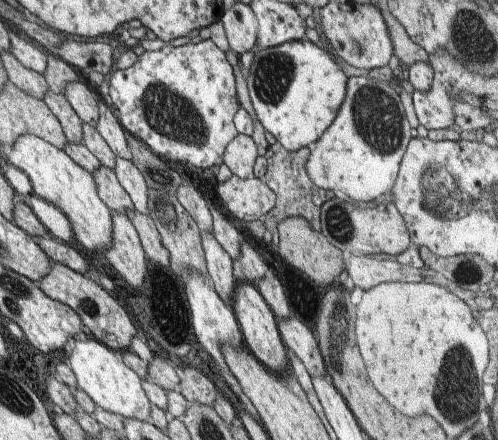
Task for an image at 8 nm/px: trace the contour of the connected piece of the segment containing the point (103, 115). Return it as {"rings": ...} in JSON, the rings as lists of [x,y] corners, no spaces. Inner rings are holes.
{"rings":[[[102,98],[99,99],[99,121],[96,129],[101,137],[105,139],[116,158],[132,161],[133,155],[126,141],[127,132],[121,127],[121,123],[117,121],[113,109]]]}

